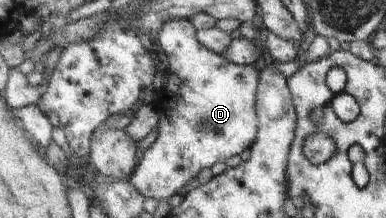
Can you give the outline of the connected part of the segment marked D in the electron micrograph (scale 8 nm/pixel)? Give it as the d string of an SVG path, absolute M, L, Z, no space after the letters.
M175 19L163 25L157 42L168 58L169 70L166 84L153 103L159 121L155 142L143 152L139 166L129 179L147 199L169 200L173 194L185 192L189 182L197 179L199 172L215 166L217 162L229 160L256 142L259 120L256 111L259 87L259 66L238 65L227 60L225 55L212 51L198 39L198 30L189 19Z

